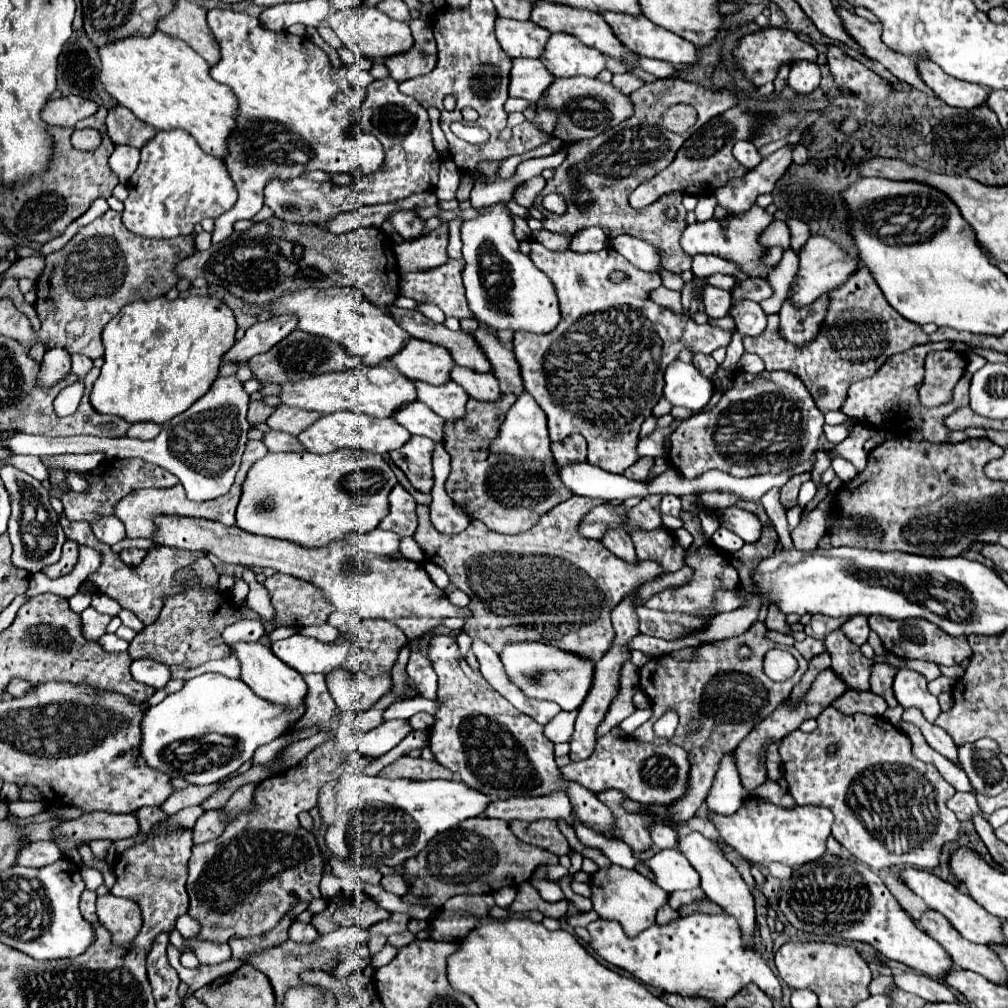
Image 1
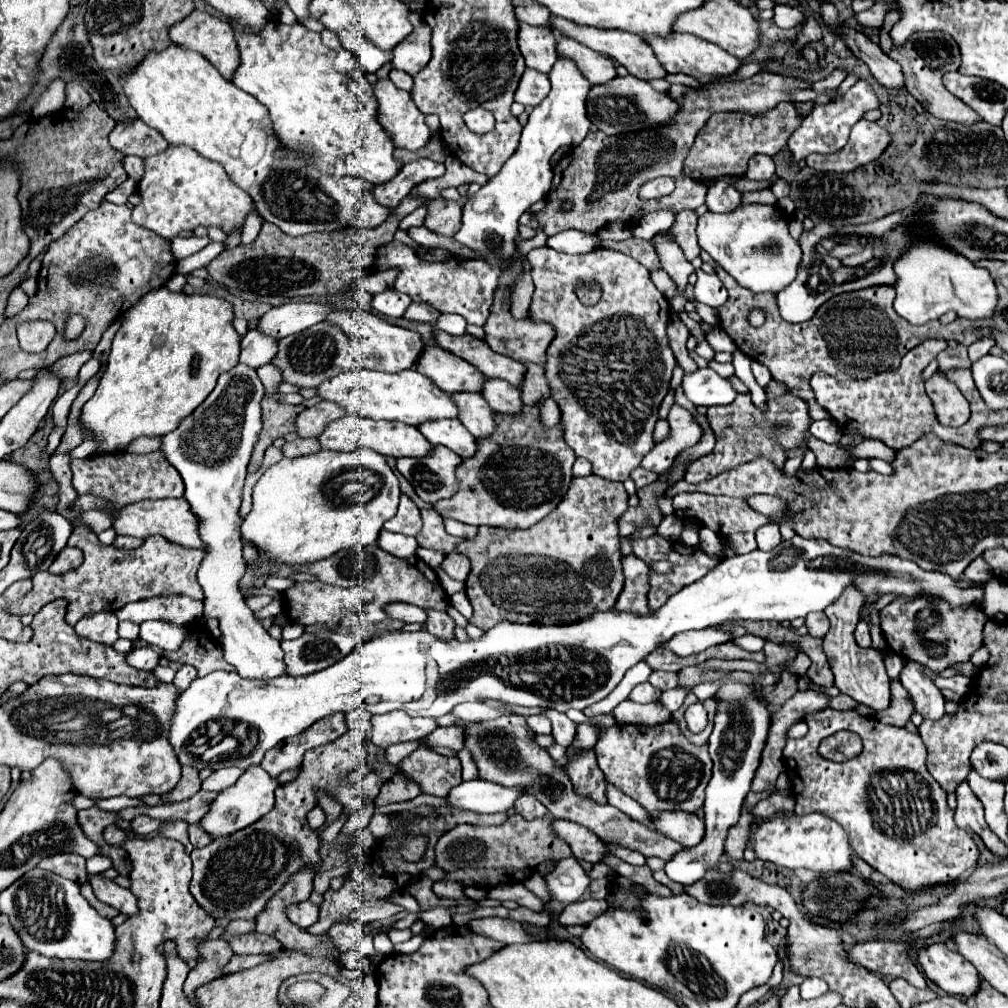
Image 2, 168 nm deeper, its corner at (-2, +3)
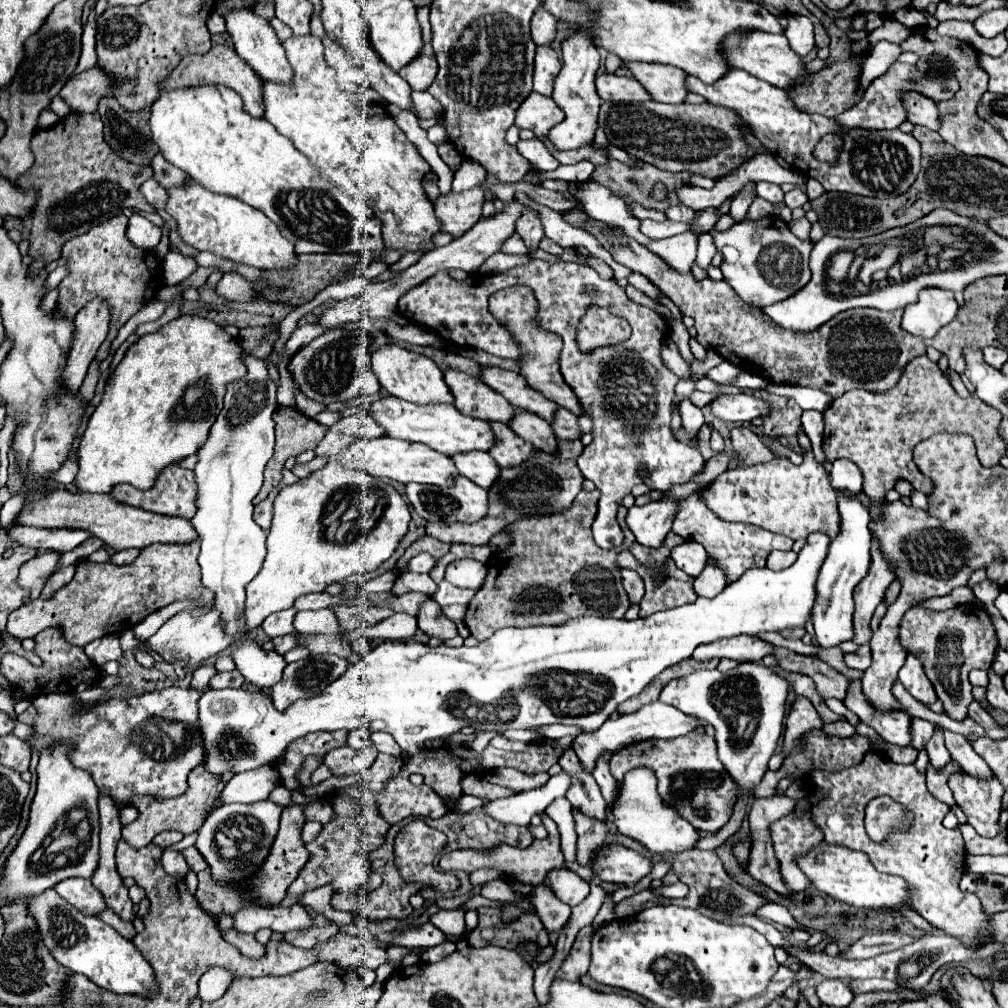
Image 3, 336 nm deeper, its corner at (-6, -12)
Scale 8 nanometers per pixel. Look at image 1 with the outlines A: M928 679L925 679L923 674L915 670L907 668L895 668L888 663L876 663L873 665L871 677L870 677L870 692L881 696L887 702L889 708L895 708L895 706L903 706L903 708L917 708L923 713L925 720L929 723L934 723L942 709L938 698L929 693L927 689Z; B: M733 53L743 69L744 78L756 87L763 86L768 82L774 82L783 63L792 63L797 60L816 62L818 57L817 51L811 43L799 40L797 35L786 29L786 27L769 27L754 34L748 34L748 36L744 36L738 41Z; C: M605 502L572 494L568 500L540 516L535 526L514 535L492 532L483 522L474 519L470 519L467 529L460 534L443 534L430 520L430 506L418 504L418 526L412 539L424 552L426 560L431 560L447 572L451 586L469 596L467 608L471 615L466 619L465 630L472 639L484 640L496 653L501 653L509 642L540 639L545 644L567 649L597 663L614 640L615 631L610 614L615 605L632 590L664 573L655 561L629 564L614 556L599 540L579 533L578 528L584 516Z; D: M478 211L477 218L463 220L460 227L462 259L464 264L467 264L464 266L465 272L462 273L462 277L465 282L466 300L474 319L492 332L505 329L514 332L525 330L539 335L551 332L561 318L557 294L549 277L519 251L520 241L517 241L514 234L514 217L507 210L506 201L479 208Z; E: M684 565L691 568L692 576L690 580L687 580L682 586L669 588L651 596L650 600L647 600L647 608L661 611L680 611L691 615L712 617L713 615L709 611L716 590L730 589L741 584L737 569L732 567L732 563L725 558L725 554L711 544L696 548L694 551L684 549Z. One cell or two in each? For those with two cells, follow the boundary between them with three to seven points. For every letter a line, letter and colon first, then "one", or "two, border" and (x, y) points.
A: two, border (898, 669), (891, 684), (891, 690), (898, 703)
B: one
C: one
D: one
E: one

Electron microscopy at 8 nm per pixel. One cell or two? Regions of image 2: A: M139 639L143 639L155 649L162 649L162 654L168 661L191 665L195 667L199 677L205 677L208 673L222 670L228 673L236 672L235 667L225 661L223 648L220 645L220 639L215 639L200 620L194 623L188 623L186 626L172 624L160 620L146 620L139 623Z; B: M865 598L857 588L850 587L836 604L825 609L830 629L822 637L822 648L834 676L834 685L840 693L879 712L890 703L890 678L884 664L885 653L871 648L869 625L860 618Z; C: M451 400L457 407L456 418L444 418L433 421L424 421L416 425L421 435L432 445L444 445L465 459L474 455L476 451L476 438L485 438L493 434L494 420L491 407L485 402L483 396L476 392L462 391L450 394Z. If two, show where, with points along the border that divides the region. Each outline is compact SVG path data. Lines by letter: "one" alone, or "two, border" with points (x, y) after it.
A: two, border (186, 626), (180, 645), (173, 650), (162, 650)
B: two, border (860, 618), (856, 622), (853, 637), (858, 644), (870, 648)
C: two, border (456, 417), (466, 428), (476, 437)

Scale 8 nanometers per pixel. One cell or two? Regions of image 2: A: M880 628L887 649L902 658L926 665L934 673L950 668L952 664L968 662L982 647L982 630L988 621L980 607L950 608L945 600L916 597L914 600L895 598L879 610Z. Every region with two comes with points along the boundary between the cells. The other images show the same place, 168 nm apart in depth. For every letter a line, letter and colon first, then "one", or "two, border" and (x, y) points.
A: one

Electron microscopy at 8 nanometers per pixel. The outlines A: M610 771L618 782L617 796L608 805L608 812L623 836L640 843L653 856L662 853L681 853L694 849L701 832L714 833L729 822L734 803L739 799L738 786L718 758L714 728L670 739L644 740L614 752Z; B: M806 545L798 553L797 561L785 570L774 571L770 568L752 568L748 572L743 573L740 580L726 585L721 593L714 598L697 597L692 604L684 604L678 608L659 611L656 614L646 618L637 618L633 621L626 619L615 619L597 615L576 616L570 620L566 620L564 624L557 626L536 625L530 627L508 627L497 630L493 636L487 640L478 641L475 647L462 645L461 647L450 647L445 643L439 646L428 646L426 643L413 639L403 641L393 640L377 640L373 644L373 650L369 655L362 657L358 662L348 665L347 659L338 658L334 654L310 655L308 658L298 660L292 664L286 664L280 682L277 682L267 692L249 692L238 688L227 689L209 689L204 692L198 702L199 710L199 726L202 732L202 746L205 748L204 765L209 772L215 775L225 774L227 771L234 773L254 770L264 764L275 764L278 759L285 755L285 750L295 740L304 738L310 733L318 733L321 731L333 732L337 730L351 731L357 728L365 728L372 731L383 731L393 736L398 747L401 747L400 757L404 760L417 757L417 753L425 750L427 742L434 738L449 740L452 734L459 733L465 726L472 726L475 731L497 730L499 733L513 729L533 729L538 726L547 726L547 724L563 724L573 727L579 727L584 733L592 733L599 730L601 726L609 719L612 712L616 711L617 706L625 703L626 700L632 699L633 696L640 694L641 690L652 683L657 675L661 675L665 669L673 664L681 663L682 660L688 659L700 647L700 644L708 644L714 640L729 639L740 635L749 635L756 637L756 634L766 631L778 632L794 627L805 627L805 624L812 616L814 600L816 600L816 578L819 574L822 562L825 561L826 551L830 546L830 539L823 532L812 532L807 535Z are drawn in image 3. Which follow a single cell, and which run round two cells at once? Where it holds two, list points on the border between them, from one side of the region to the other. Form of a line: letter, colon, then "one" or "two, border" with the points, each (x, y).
A: two, border (619, 783), (630, 769), (640, 765), (650, 767), (655, 775), (660, 796), (700, 832)
B: two, border (348, 665), (345, 671), (321, 693), (297, 699), (283, 711), (272, 705), (267, 692)

